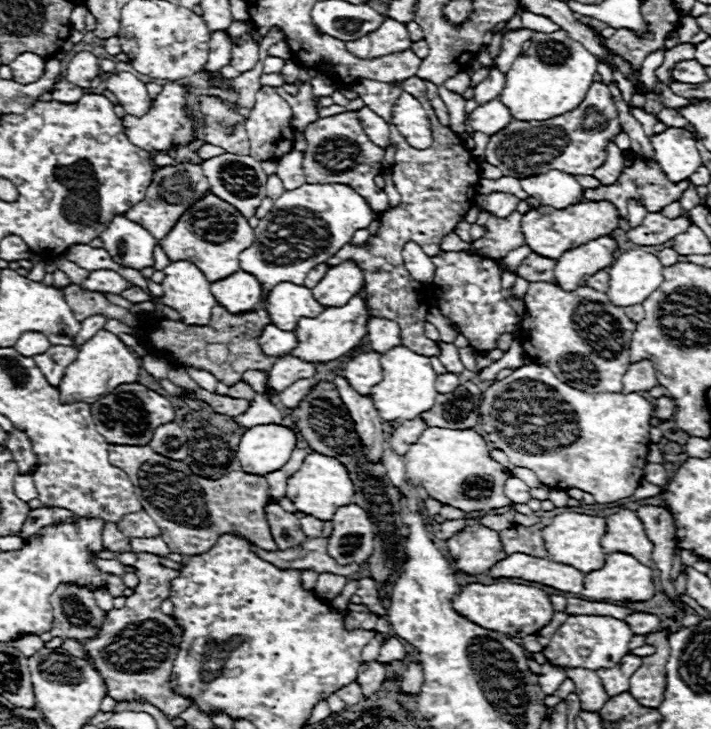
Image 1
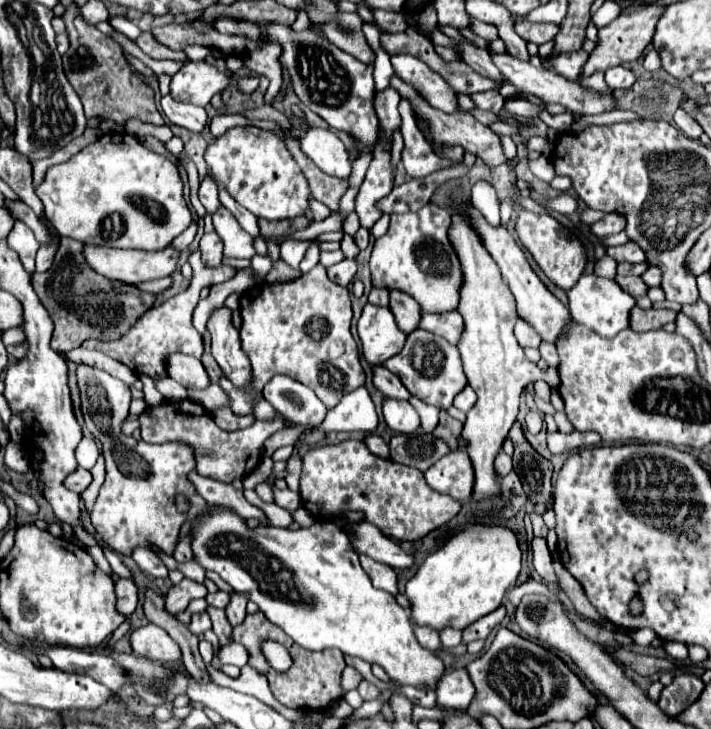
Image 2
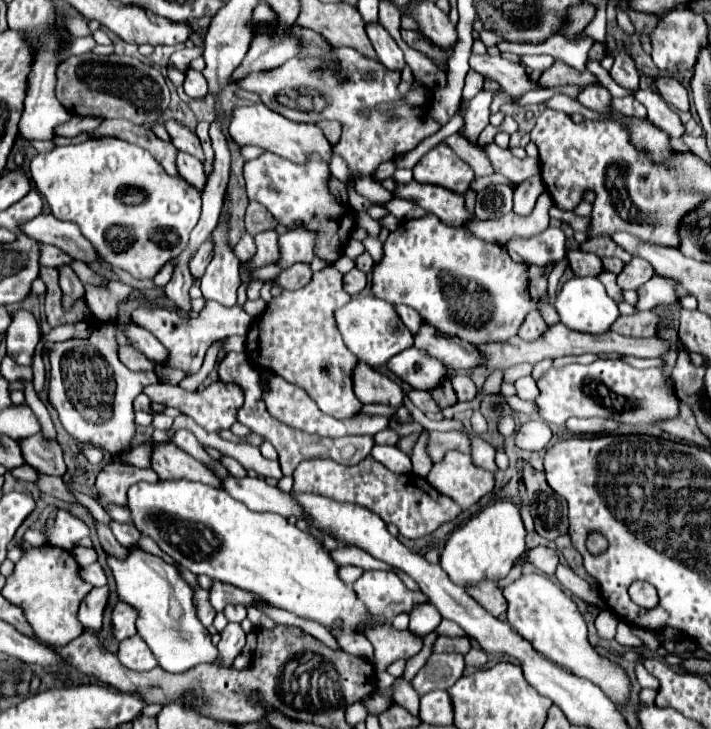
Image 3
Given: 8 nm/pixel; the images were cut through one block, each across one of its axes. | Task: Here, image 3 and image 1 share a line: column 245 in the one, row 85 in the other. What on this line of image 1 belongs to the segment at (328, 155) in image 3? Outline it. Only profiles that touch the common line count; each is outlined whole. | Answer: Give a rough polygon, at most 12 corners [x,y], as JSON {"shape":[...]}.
{"shape":[[130,72],[114,74],[106,88],[126,114],[150,110],[146,84]]}

